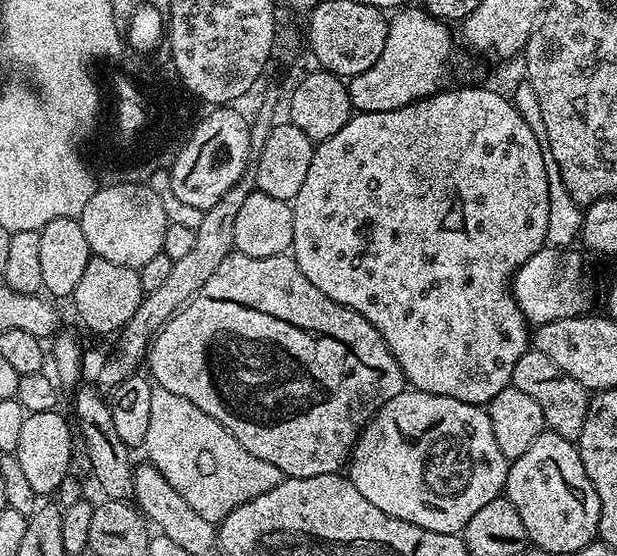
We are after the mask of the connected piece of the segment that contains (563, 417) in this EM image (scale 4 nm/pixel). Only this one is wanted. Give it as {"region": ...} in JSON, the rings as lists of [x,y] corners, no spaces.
{"region":[[[532,347],[527,348],[526,353],[520,355],[520,359],[516,359],[516,367],[512,367],[510,385],[532,395],[532,399],[540,403],[540,411],[544,415],[546,429],[549,432],[577,442],[580,431],[584,431],[584,419],[590,406],[588,390],[580,383],[576,383],[576,379],[562,373],[560,367],[556,367],[556,363],[548,359],[548,355],[540,355],[540,351]]]}

